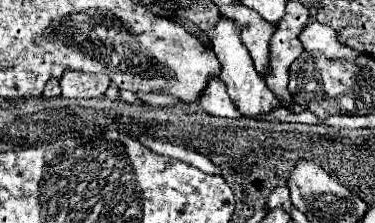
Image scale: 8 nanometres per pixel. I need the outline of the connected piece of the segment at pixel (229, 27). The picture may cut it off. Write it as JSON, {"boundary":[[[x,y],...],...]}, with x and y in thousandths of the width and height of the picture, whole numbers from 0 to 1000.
{"boundary":[[[587,76],[587,94],[571,121],[571,157],[565,157],[565,220],[587,274],[587,300],[592,300],[587,345],[603,372],[608,426],[635,471],[635,489],[651,525],[677,525],[688,507],[715,507],[715,498],[736,489],[741,462],[731,453],[731,426],[720,417],[720,399],[709,390],[709,372],[688,336],[688,318],[677,309],[677,274],[672,274],[667,238],[656,229],[651,193],[640,184],[640,139],[645,139],[645,121],[629,94],[619,94],[613,76]]]}

